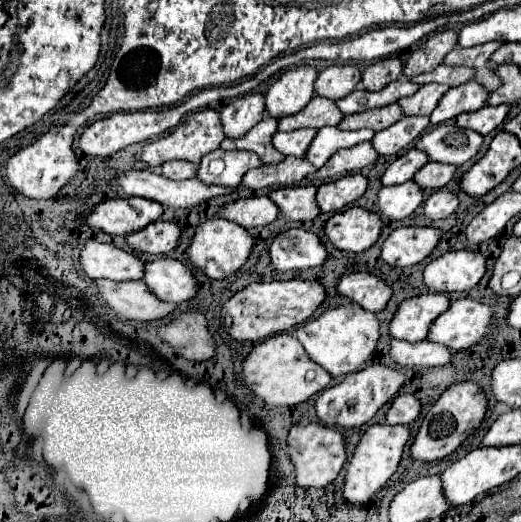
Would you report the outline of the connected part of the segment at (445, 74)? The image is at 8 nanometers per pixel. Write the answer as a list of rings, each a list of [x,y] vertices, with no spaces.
[[[441,63],[431,73],[415,75],[413,81],[419,83],[419,85],[425,85],[425,83],[445,83],[449,87],[457,87],[461,83],[471,81],[473,77],[475,77],[475,69],[471,69],[471,67],[451,67],[451,65]]]

